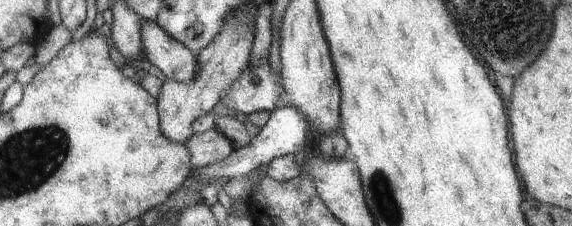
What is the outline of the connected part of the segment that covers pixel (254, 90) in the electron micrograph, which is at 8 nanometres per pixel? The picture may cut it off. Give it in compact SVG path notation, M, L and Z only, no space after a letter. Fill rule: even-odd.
M248 64L239 77L224 91L221 103L231 109L236 109L240 116L249 114L252 111L271 111L277 105L277 98L283 92L283 87L279 83L279 75L271 69L269 64L255 65L252 67Z

